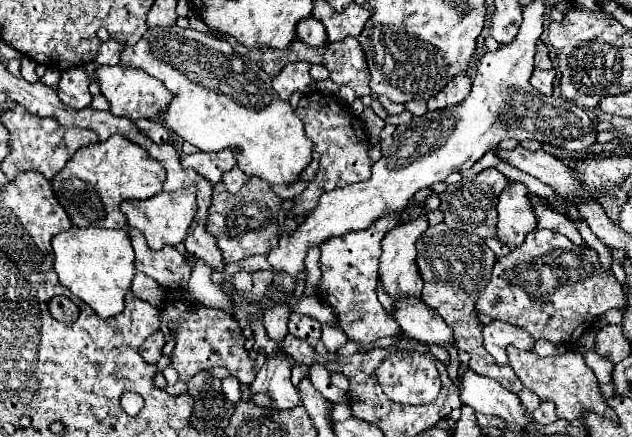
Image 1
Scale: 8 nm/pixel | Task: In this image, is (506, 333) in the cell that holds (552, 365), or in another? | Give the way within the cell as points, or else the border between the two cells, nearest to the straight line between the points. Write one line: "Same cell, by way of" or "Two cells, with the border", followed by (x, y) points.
Two cells, with the border (508, 365), (508, 356), (506, 353), (506, 349), (510, 345), (517, 347), (519, 350), (533, 351)

